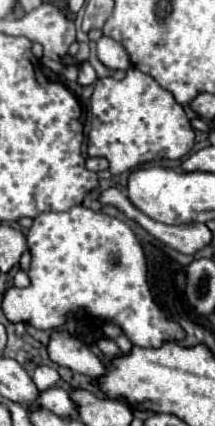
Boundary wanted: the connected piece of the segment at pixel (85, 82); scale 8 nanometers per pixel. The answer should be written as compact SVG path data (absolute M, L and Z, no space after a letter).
M89 62L81 64L79 78L77 78L77 84L79 84L79 86L89 86L89 84L93 84L95 80L97 80L97 76L95 76L95 70L91 68L91 64L89 64Z

